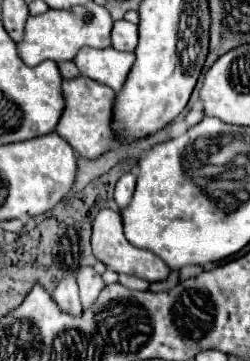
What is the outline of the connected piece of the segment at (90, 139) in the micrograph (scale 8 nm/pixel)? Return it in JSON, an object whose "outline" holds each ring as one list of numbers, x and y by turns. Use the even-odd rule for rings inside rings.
{"outline":[[77,76,73,80,63,82,63,96,65,96,65,112,63,112,55,132,59,136,63,136,79,156,97,158,119,144,117,132,113,128,115,92,111,88,91,80,87,76]]}

